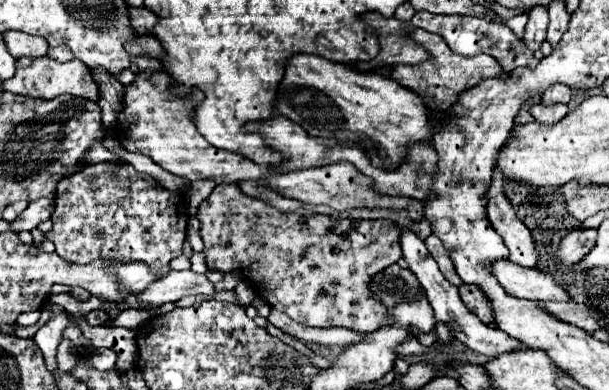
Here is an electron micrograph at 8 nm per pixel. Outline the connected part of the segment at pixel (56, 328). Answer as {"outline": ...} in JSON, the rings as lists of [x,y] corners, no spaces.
{"outline":[[[53,305],[51,321],[47,325],[43,325],[33,337],[33,341],[37,343],[37,347],[45,355],[45,367],[49,367],[51,371],[53,371],[53,365],[57,365],[55,351],[57,351],[57,345],[61,343],[61,339],[63,339],[61,333],[63,333],[65,325],[69,323],[69,319],[71,319],[71,315],[67,311],[63,311],[59,305]]]}

